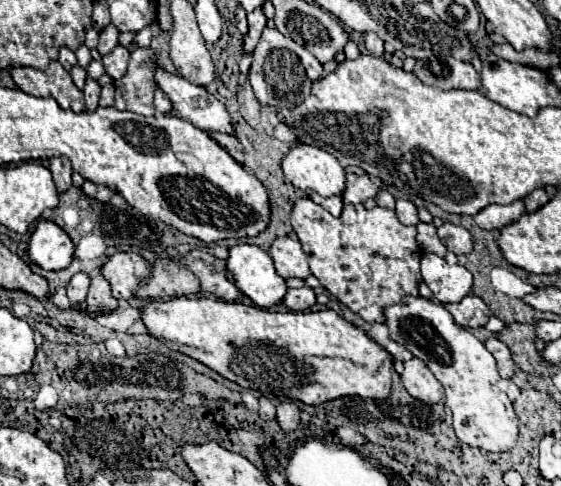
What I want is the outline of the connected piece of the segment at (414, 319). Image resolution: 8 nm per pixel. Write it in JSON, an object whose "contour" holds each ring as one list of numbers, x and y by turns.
{"contour":[[404,297,402,303,388,307,384,313,386,313,386,327,390,329,390,339,404,345,414,357,422,359,430,367,430,371,436,375,436,379,444,385,444,389,446,389,444,405,450,407,450,411,452,411,452,425,454,425,456,437,462,443,484,449,484,451,494,451,494,453,510,451,518,441,518,419,516,419,512,401,498,387,500,375,496,369,496,361,494,361,492,353,484,347,484,343,478,341,468,329,460,327,450,317,450,313,444,309,444,305,434,299]]}

